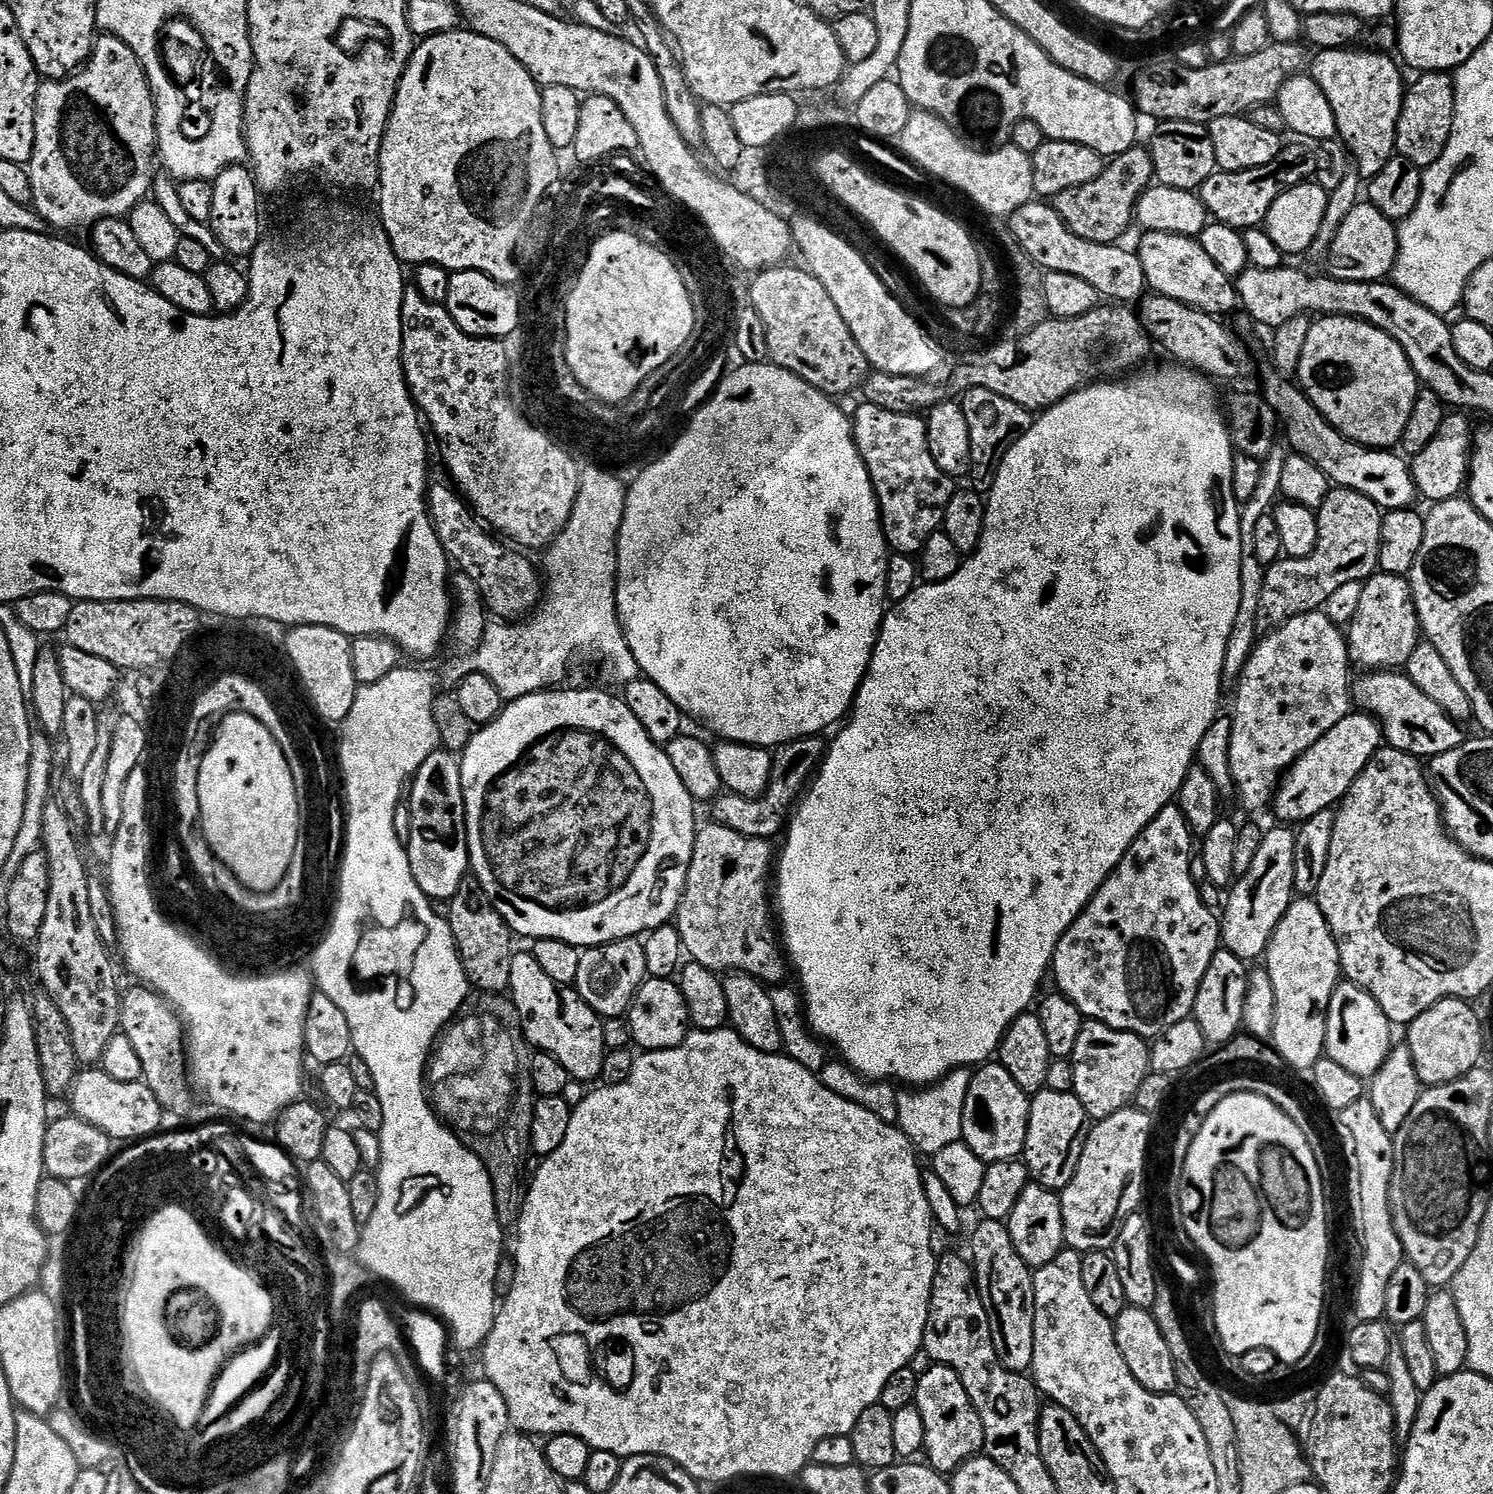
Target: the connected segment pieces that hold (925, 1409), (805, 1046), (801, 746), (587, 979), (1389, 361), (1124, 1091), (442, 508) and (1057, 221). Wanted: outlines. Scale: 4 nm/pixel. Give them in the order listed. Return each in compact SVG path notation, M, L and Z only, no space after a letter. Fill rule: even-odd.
M928 1366L916 1384L914 1406L922 1414L922 1426L926 1426L923 1455L934 1471L951 1474L973 1456L981 1455L984 1447L982 1418L978 1410L974 1410L970 1394L966 1394L966 1386L962 1386L962 1378L958 1378L950 1366Z
M779 984L771 987L771 1002L774 1005L774 1014L778 1017L778 1028L782 1033L783 1051L792 1060L798 1061L802 1066L806 1066L814 1073L819 1073L823 1084L828 1090L832 1090L839 1097L846 1098L856 1105L862 1106L875 1117L881 1118L887 1124L897 1123L897 1089L889 1081L867 1081L863 1076L857 1074L853 1068L849 1067L841 1060L833 1060L828 1063L824 1070L820 1069L820 1058L826 1054L827 1047L814 1037L805 1022L803 1015L803 999L793 988L784 988L785 985Z
M805 738L779 745L772 757L772 777L768 783L768 791L759 800L750 801L741 796L721 794L711 805L711 819L746 838L771 841L772 836L779 837L785 831L794 805L820 767L826 751L825 741L822 741L820 738Z
M639 939L615 940L597 948L586 948L580 953L578 978L574 990L601 1018L623 1017L636 992L649 979L646 968L646 950Z
M1325 316L1317 319L1315 323L1313 323L1310 334L1306 337L1306 347L1302 350L1302 358L1300 359L1300 367L1298 369L1298 383L1300 387L1304 389L1304 395L1310 398L1310 402L1314 402L1316 409L1318 409L1341 434L1348 436L1354 442L1365 444L1368 448L1382 448L1385 450L1399 445L1402 434L1406 430L1406 422L1410 422L1410 410L1414 410L1416 395L1422 390L1422 385L1420 381L1417 380L1414 370L1402 350L1402 346L1398 346L1398 342L1394 342L1394 338L1390 338L1390 334L1378 330L1372 324L1367 324L1364 320L1355 320L1349 316Z
M1088 1022L1082 1034L1078 1034L1078 1046L1074 1046L1070 1059L1074 1070L1072 1091L1093 1121L1105 1120L1135 1101L1138 1086L1142 1086L1150 1071L1150 1044L1145 1037L1133 1032Z
M433 483L429 487L426 499L428 517L432 520L449 561L455 567L457 564L456 568L461 573L474 580L484 600L484 607L493 617L520 618L531 613L542 599L542 580L538 575L537 565L535 568L526 557L519 556L524 554L513 550L507 543L490 534L489 529L473 515L468 506L458 499L457 493L447 483L445 484Z
M1031 202L1022 206L1007 217L1006 229L1015 238L1018 246L1033 259L1044 272L1058 274L1074 274L1074 278L1082 278L1082 282L1090 282L1094 286L1097 297L1108 302L1139 301L1146 292L1146 274L1142 274L1140 257L1135 251L1120 248L1119 243L1099 244L1086 238L1078 238L1062 222L1055 207L1048 202Z

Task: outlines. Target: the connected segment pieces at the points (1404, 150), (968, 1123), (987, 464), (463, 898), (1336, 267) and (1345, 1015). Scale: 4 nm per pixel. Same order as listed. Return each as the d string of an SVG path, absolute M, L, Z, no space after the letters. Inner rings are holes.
M1426 72L1415 78L1417 80L1407 85L1404 94L1404 105L1396 127L1396 152L1423 170L1438 162L1442 150L1446 150L1446 142L1450 142L1454 126L1456 82L1447 72Z
M988 1062L983 1066L977 1067L972 1072L972 1081L969 1086L969 1093L966 1094L965 1109L962 1112L962 1140L967 1144L970 1151L973 1151L978 1158L985 1162L991 1162L993 1160L1014 1160L1017 1159L1024 1151L1024 1143L1026 1142L1026 1130L1028 1129L1028 1105L1030 1103L1029 1093L1022 1090L1022 1086L1018 1086L1018 1082L1014 1082L1014 1078L1010 1078L1010 1070L1006 1070L999 1064L999 1062Z
M972 388L964 393L959 401L966 418L966 430L970 430L970 458L972 471L970 473L971 491L987 494L994 486L994 478L998 478L998 466L1002 466L1002 458L1030 430L1034 422L1033 413L1028 412L1010 398L1002 398L1002 394L994 394L991 390Z
M475 876L464 877L462 886L458 886L458 894L447 901L446 919L456 939L456 949L464 967L464 973L477 993L509 991L510 960L514 955L512 940L514 933L508 923L494 910L494 906L484 899L484 891Z
M1361 202L1356 204L1354 210L1350 210L1350 214L1342 221L1342 227L1339 228L1326 257L1326 272L1336 280L1350 282L1384 280L1391 277L1397 254L1397 225L1388 220L1386 214L1382 214L1373 204Z
M1347 982L1337 986L1328 1007L1328 1025L1324 1043L1327 1059L1338 1062L1338 1066L1348 1070L1350 1074L1371 1078L1392 1053L1394 1047L1392 1032L1394 1026L1386 1018L1386 1014L1382 1014L1382 1006L1378 1006L1378 1002L1374 1002L1374 998L1366 994L1366 990L1362 990L1357 984Z

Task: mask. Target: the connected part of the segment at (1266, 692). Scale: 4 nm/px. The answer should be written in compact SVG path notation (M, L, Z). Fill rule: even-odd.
M1327 611L1307 612L1290 618L1281 628L1271 629L1268 636L1252 649L1246 666L1235 681L1236 705L1230 709L1232 733L1230 734L1230 774L1235 795L1248 812L1267 809L1274 799L1274 789L1283 773L1294 761L1306 754L1318 738L1322 738L1342 718L1353 711L1354 701L1348 680L1348 641L1345 633L1327 616Z

